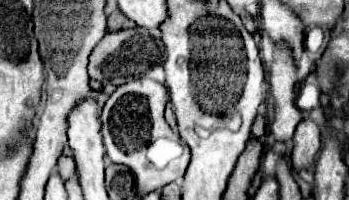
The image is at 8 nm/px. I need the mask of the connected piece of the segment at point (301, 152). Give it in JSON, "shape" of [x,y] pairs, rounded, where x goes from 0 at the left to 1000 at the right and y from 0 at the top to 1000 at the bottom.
{"shape":[[[871,590],[854,630],[848,660],[837,680],[842,710],[842,750],[837,750],[837,820],[848,830],[848,850],[871,850],[888,840],[905,770],[923,740],[923,700],[917,700],[917,630],[888,600]]]}

